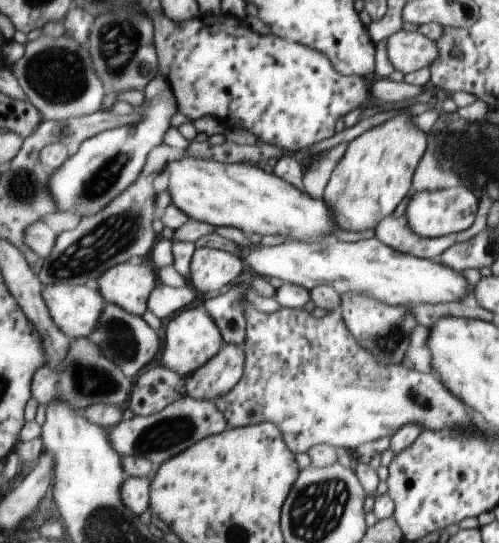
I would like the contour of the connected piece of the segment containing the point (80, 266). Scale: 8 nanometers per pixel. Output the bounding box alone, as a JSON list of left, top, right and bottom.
[38,170,163,285]

